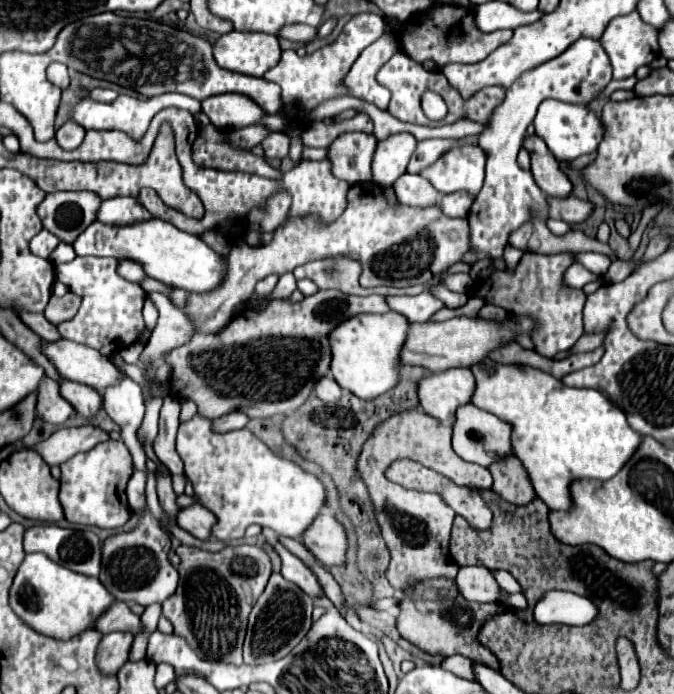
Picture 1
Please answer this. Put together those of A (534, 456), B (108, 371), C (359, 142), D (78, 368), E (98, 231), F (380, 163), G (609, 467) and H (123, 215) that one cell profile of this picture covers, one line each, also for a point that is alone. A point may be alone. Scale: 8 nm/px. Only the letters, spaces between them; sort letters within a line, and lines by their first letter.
A G
B D
C
E
F
H

